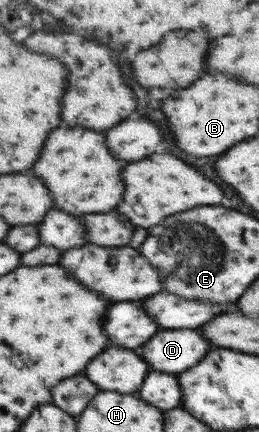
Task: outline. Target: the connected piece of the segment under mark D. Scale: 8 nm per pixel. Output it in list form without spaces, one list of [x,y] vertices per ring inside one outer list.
[[[164,329],[139,352],[153,371],[179,374],[196,367],[213,349],[215,346],[197,329]]]

